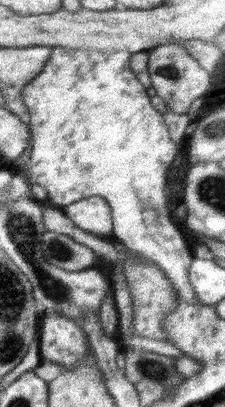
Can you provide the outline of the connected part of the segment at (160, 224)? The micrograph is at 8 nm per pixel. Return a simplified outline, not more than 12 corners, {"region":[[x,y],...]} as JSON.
{"region":[[53,46],[22,88],[30,185],[111,207],[184,302],[178,147],[128,49]]}

